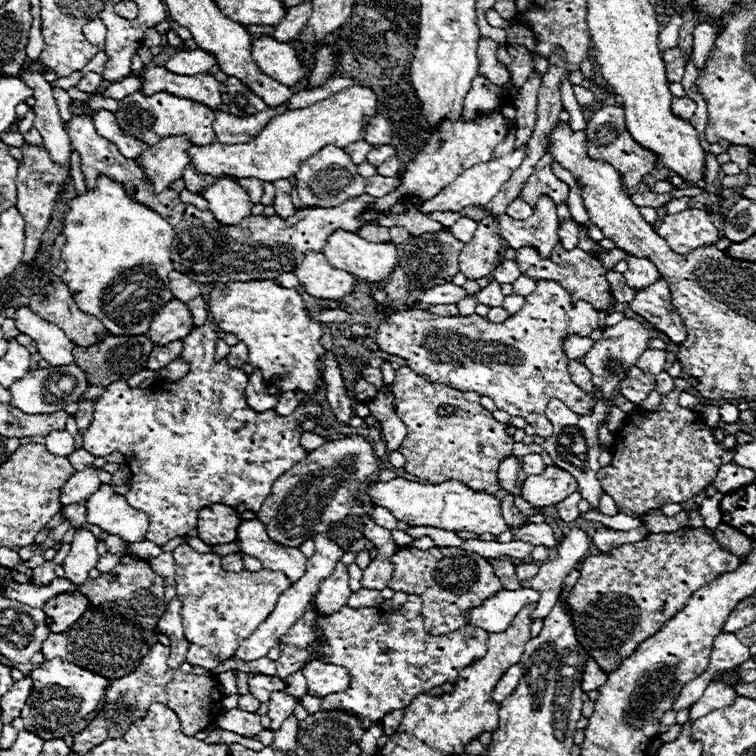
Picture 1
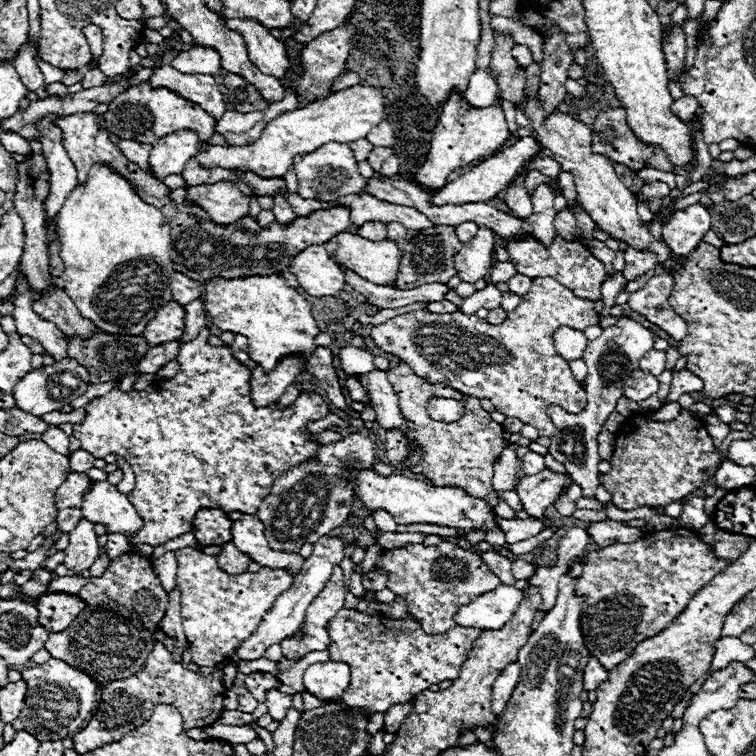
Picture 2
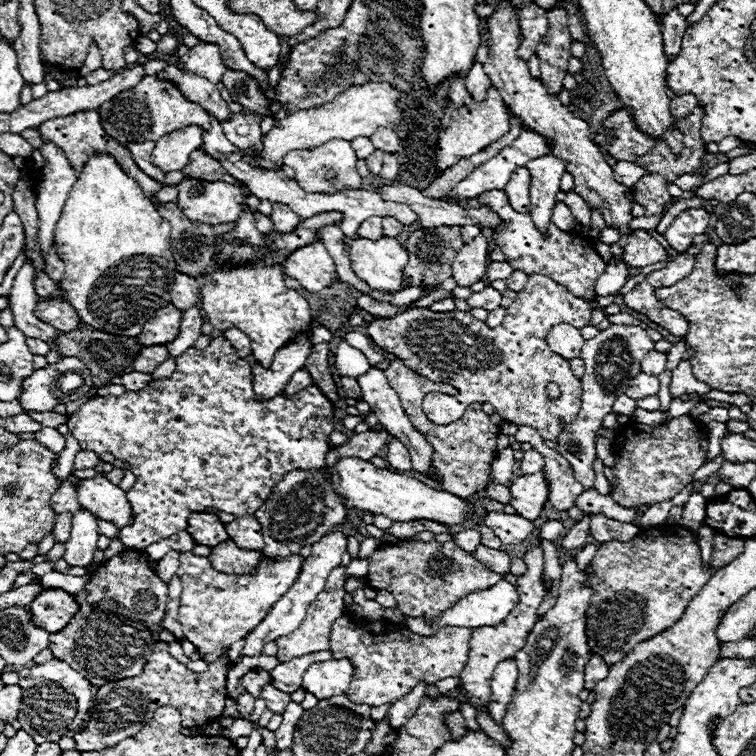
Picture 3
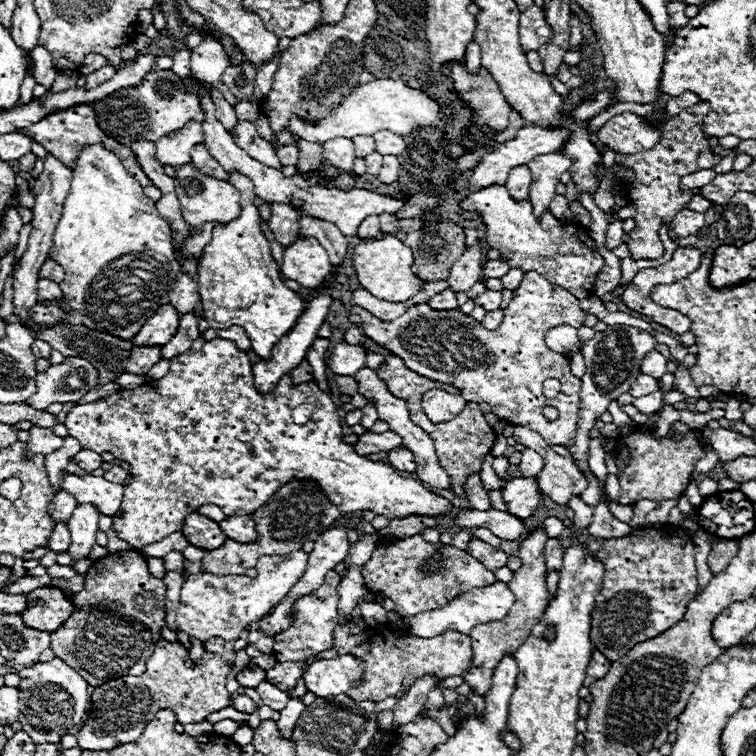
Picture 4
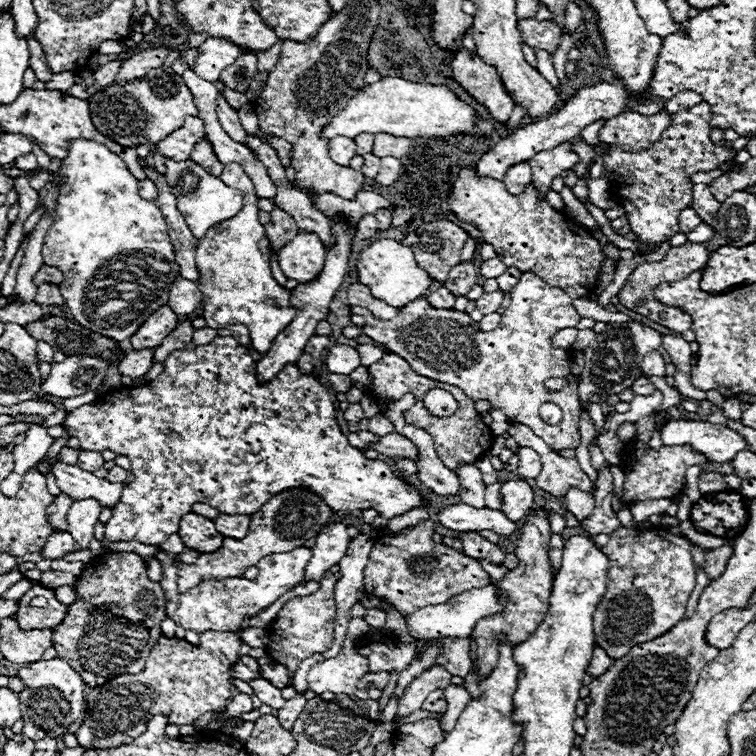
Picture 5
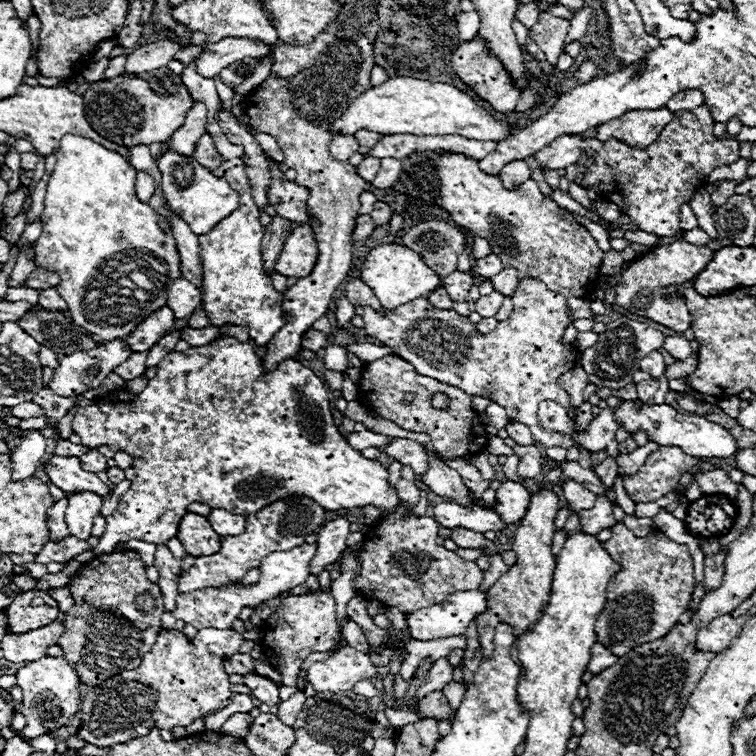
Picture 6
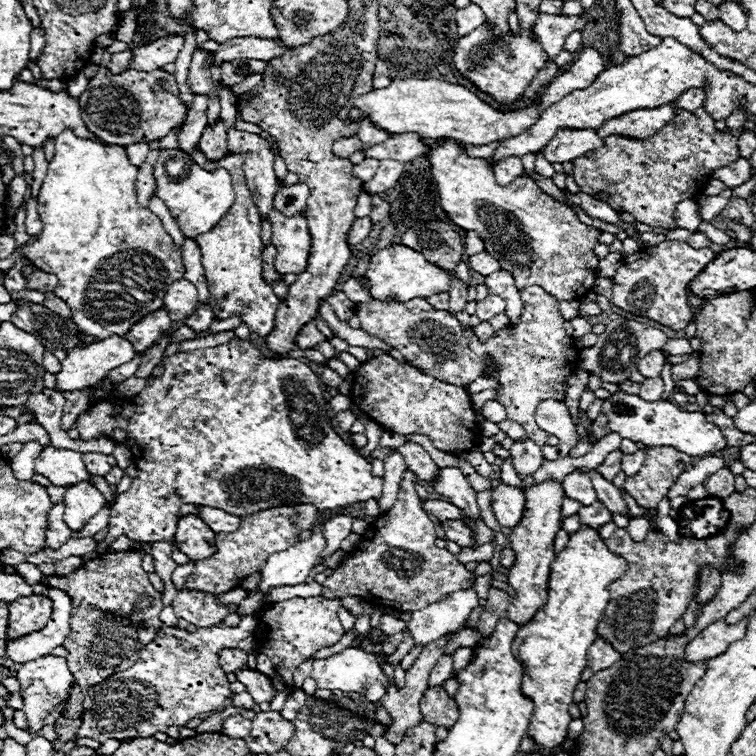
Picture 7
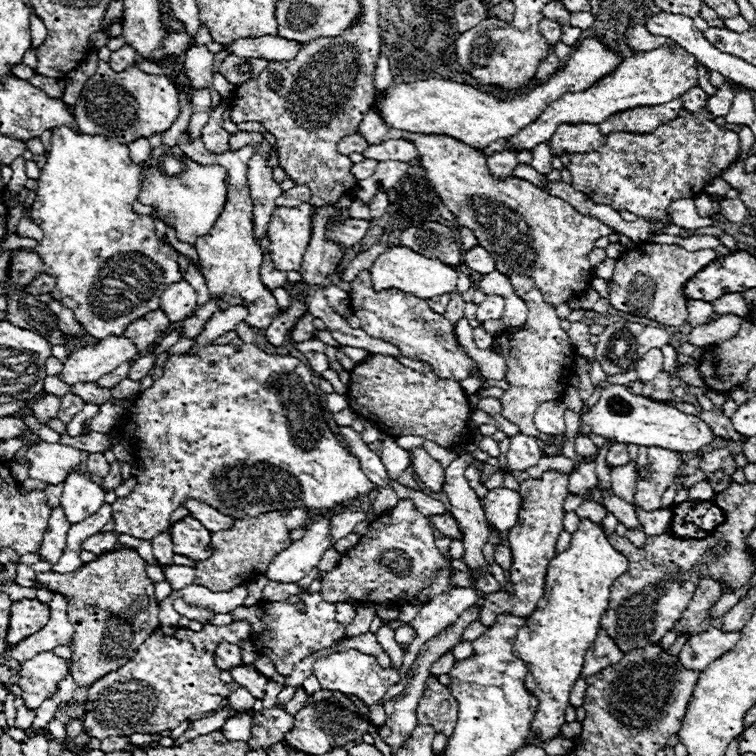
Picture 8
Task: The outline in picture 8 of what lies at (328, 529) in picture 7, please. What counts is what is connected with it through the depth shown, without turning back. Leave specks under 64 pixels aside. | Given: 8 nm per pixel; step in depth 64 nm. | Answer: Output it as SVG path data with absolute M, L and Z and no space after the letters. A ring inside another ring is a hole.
M344 512L334 518L330 518L330 538L332 544L336 544L340 538L352 534L354 526L362 520L374 520L374 514L364 514L364 512Z

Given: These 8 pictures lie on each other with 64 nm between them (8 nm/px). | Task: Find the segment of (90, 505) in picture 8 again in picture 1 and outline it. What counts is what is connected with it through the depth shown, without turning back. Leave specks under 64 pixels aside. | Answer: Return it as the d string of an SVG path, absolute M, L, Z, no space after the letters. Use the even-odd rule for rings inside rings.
M78 528L74 540L72 540L72 550L64 558L62 568L66 572L66 580L70 580L76 586L82 586L88 580L88 572L96 568L98 564L98 550L96 550L98 540L94 534L86 528Z

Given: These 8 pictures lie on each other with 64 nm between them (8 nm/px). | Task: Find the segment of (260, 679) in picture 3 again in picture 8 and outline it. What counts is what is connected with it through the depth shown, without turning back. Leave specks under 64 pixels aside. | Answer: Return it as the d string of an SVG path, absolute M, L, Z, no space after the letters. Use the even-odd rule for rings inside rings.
M220 644L220 648L216 648L216 664L220 670L242 666L244 662L242 662L240 648L236 644Z

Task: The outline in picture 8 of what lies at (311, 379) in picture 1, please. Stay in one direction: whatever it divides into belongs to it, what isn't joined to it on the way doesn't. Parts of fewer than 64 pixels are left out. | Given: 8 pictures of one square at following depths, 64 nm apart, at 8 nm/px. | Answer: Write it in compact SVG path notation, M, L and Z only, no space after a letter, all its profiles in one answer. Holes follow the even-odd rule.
M182 134L178 138L178 146L190 160L196 160L198 164L220 164L220 166L228 168L228 176L230 176L232 192L228 192L228 208L224 208L224 216L220 216L220 220L216 222L216 228L212 228L212 232L200 236L200 240L196 240L196 244L194 244L206 284L208 284L208 290L212 292L210 298L218 302L220 310L226 310L228 306L246 306L248 308L246 324L252 328L258 328L258 330L266 330L270 326L274 314L278 312L278 304L276 304L276 298L272 296L272 292L260 282L262 248L254 240L254 220L252 220L254 204L250 200L250 188L246 184L248 182L246 170L248 170L248 160L252 158L252 148L244 146L236 152L228 150L224 154L210 154L204 148L202 140L188 142L186 134Z

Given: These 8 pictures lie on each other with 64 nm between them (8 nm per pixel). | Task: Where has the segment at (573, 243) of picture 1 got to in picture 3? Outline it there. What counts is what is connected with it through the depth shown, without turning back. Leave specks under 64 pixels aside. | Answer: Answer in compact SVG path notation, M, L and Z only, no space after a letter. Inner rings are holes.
M556 204L554 206L554 216L552 216L552 222L562 230L562 232L572 232L574 230L574 218L572 218L572 212L566 204Z

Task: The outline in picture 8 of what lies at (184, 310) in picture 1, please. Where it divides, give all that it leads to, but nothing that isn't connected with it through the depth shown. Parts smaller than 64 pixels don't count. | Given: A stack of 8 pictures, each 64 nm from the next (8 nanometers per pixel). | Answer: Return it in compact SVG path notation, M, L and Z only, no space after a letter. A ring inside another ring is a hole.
M156 310L148 312L148 316L142 316L140 320L134 320L124 332L124 336L130 338L138 350L146 350L166 334L168 326L170 326L168 316L162 310Z

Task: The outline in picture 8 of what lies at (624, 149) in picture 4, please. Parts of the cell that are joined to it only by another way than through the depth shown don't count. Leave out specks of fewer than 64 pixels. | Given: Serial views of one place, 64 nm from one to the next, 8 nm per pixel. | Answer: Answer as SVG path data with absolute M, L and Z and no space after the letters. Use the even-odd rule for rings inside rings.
M676 98L668 104L632 108L628 112L618 112L600 124L600 132L604 136L612 132L632 132L632 134L650 134L658 126L674 120L682 110L682 98Z

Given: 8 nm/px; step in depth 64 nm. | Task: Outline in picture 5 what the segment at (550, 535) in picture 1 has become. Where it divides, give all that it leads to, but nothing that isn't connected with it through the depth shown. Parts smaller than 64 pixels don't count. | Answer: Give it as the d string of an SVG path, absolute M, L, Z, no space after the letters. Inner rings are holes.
M454 504L446 506L438 512L440 524L458 530L458 532L478 532L478 530L492 530L498 536L510 536L518 532L516 522L508 520L504 512L490 510L490 508L472 508L468 504Z

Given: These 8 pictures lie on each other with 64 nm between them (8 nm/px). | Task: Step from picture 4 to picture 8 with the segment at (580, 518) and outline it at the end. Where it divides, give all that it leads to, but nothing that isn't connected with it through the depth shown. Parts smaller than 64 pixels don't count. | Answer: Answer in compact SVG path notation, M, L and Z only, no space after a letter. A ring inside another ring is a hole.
M582 464L568 476L568 492L580 496L582 500L590 500L590 490L596 486L594 464Z

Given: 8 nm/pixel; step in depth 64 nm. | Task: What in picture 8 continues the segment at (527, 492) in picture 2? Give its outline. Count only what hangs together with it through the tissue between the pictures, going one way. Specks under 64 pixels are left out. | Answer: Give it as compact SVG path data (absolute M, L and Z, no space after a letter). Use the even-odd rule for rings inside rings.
M494 488L482 500L482 508L486 512L488 522L496 530L510 530L518 522L520 512L520 494L508 488Z

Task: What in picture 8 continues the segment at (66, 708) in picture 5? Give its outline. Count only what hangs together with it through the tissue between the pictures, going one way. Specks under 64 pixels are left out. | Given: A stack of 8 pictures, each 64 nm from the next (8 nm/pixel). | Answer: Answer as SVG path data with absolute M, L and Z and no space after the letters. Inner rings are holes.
M42 652L26 660L20 670L22 698L28 710L38 710L40 704L56 694L58 684L68 676L68 662L54 652Z

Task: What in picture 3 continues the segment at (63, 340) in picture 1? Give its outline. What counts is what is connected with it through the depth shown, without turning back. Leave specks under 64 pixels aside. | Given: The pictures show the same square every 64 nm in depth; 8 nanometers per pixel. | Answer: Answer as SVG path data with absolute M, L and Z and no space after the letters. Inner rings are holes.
M24 262L24 266L20 268L12 292L10 292L10 304L12 304L12 314L14 314L14 326L20 328L22 332L26 332L26 336L30 338L38 338L44 340L50 350L58 350L56 338L58 338L58 330L48 324L42 322L34 316L34 306L38 302L38 294L34 290L34 268L30 262Z

